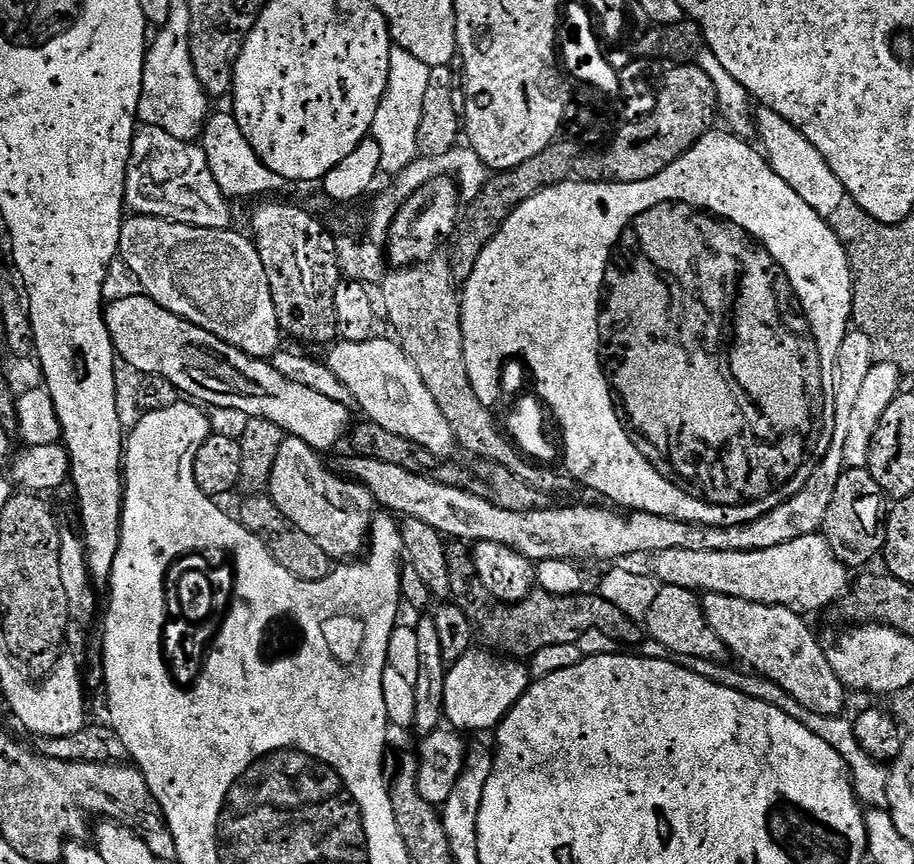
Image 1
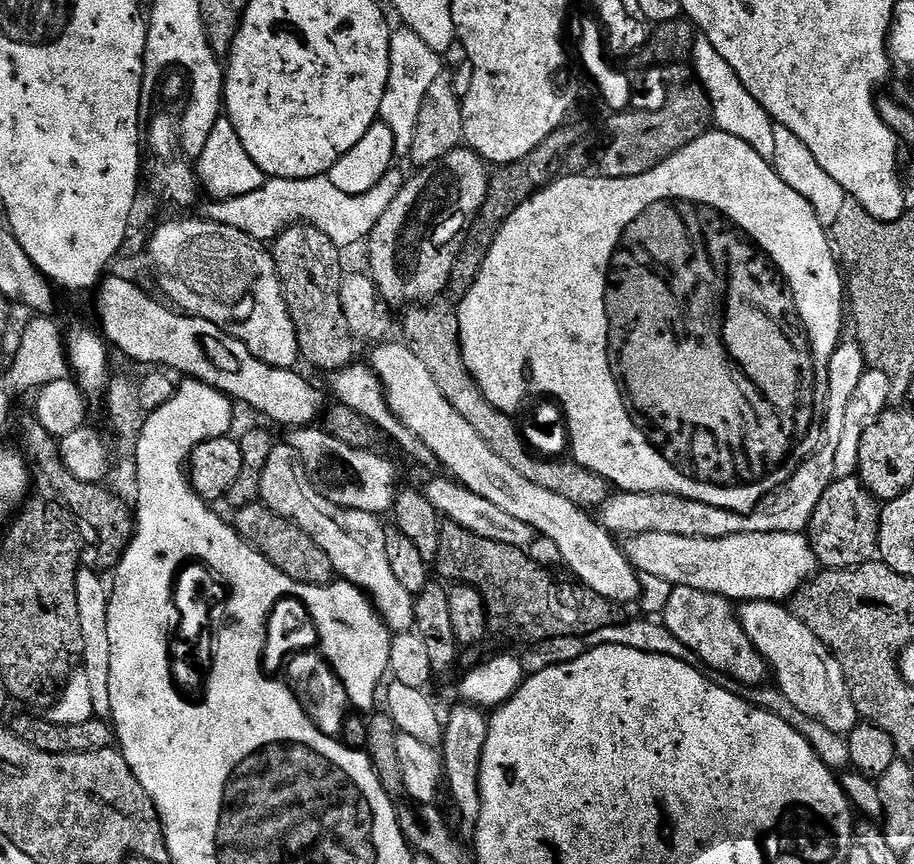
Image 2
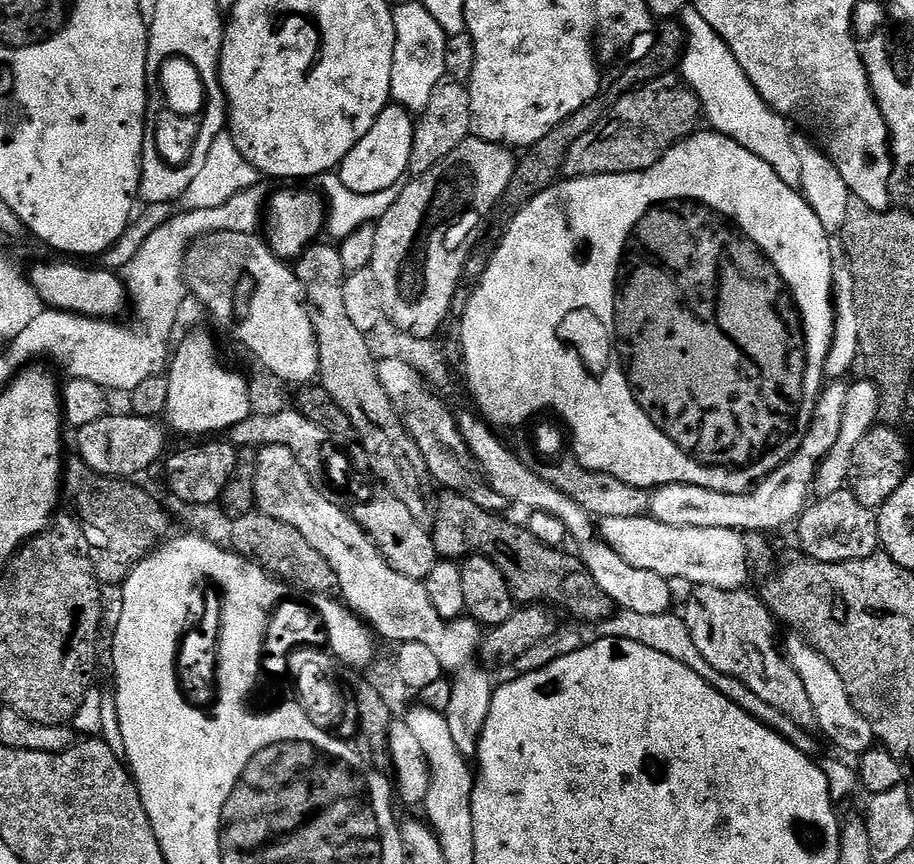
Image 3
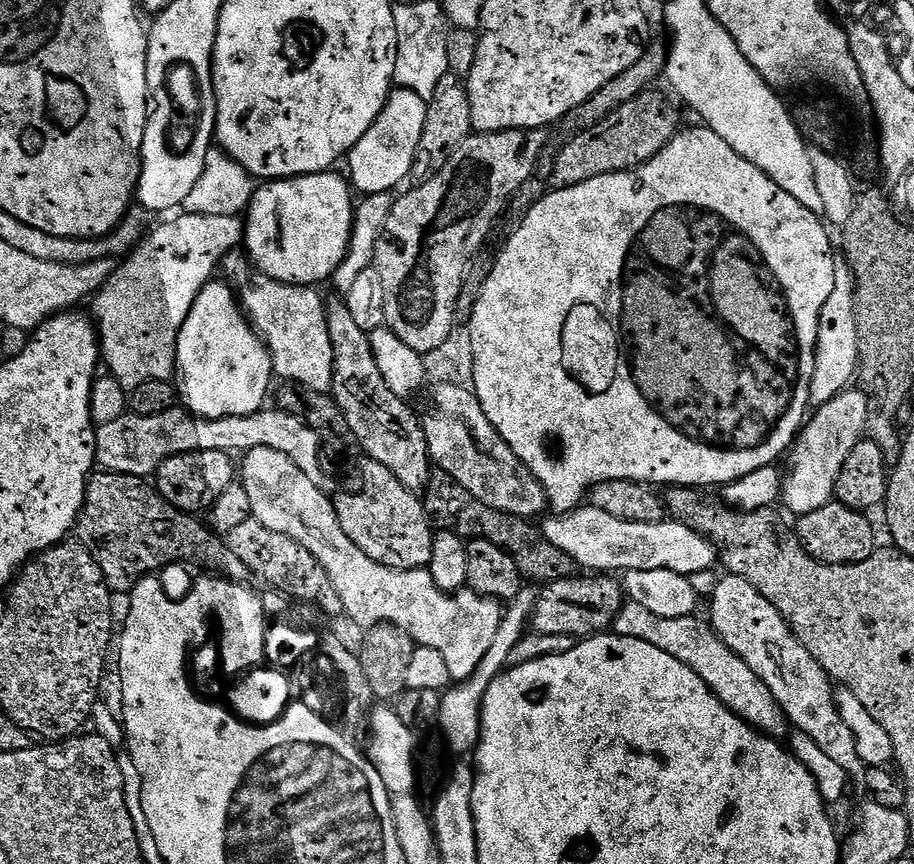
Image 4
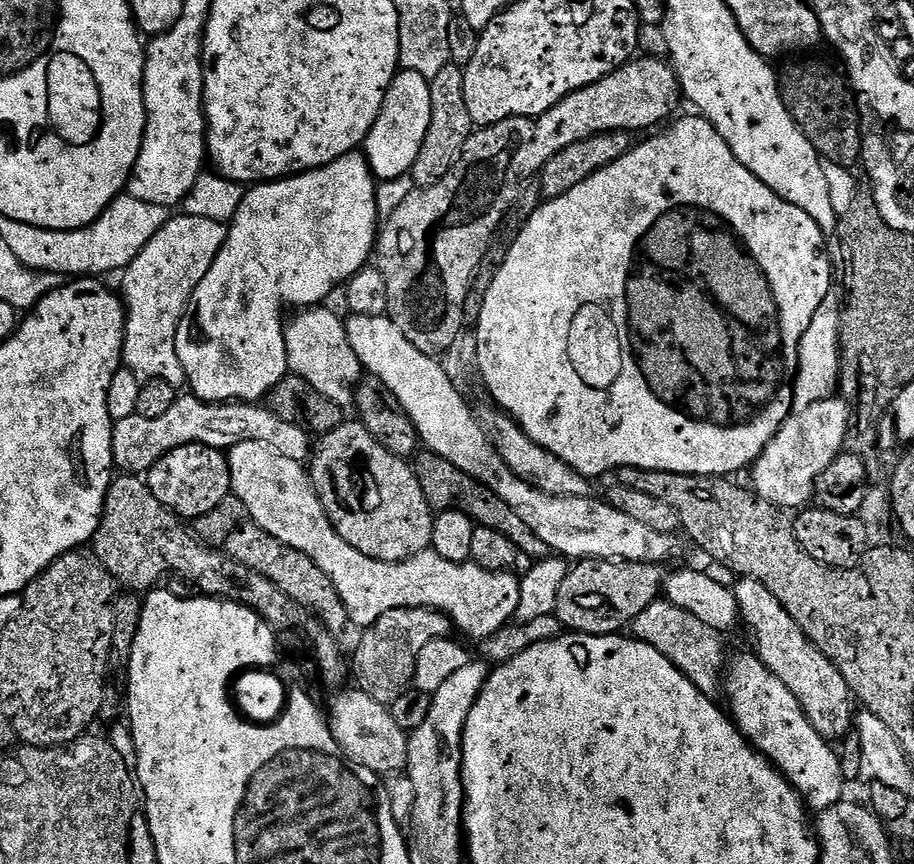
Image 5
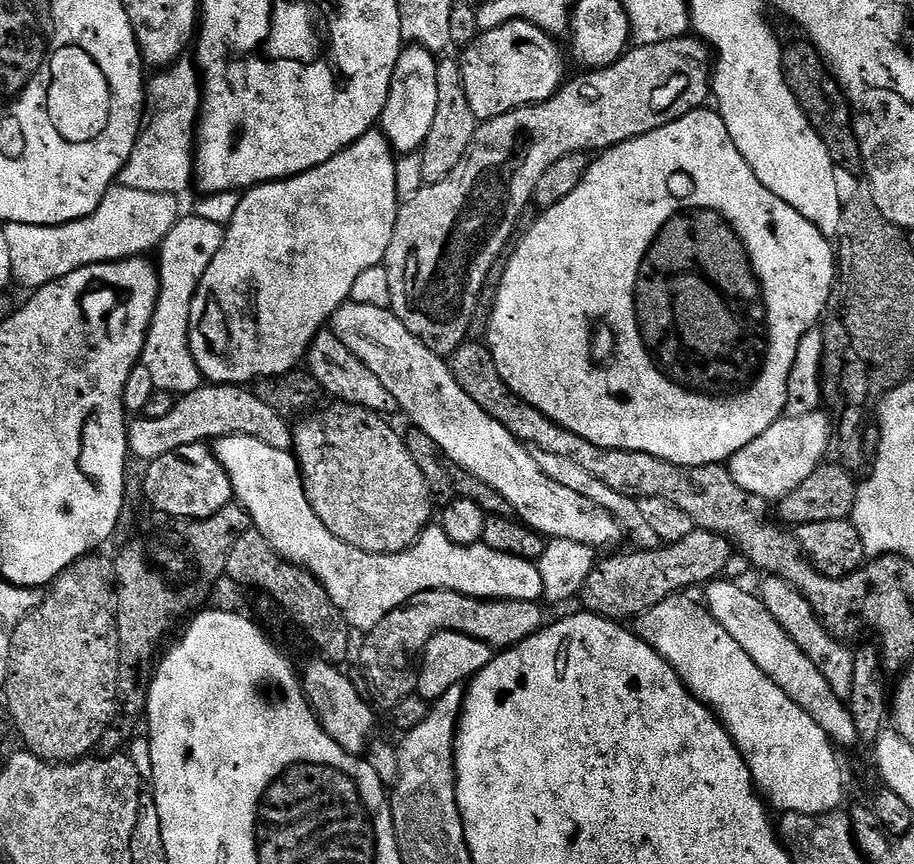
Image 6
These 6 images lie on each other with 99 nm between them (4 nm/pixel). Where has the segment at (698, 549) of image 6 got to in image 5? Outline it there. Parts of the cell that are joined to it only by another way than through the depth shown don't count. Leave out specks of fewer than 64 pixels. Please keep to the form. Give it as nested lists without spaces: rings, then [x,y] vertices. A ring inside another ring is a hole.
[[[582,560],[573,563],[569,567],[566,578],[562,582],[562,590],[558,590],[558,602],[556,603],[556,610],[554,615],[558,617],[561,625],[568,632],[581,632],[587,636],[615,636],[623,633],[625,629],[631,625],[634,618],[638,618],[638,614],[642,614],[642,610],[646,610],[646,606],[650,606],[661,595],[664,582],[666,579],[665,569],[658,564],[639,564],[638,562],[630,562],[629,560]]]

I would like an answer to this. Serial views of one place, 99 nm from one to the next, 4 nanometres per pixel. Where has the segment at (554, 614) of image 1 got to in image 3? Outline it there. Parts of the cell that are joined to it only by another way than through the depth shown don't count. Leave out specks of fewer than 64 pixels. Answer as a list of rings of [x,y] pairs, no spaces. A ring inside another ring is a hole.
[[[441,491],[434,504],[434,516],[435,512],[436,521],[430,525],[430,535],[437,557],[460,562],[478,555],[492,560],[494,566],[502,572],[508,593],[517,605],[557,604],[562,611],[569,612],[576,622],[585,624],[597,624],[612,616],[612,599],[602,594],[598,582],[594,582],[579,555],[572,553],[571,556],[564,552],[563,547],[544,545],[534,538],[523,523],[503,520],[503,515],[488,512],[457,492]]]

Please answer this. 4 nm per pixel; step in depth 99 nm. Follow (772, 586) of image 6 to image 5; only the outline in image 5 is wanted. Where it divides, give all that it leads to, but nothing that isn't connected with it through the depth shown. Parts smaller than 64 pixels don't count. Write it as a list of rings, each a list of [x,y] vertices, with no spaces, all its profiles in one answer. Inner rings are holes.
[[[740,578],[736,581],[734,591],[740,607],[740,620],[752,631],[752,636],[756,639],[755,655],[759,656],[762,663],[796,695],[798,702],[804,708],[806,718],[814,726],[814,730],[818,730],[820,736],[829,742],[843,741],[854,728],[854,711],[852,712],[854,697],[846,686],[846,678],[838,674],[838,666],[834,666],[834,662],[830,662],[830,658],[826,658],[826,654],[822,654],[818,646],[814,646],[814,642],[806,638],[798,622],[794,622],[790,614],[786,614],[786,606],[782,606],[782,602],[778,602],[778,598],[774,598],[774,594],[770,594],[770,590],[762,586],[762,582]]]

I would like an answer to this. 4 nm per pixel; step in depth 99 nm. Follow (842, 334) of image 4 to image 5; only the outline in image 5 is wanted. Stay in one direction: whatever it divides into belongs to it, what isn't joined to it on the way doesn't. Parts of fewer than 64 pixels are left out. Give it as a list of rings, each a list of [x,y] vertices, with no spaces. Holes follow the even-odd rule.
[[[837,291],[828,292],[826,298],[811,319],[809,329],[802,336],[799,343],[799,366],[797,368],[796,380],[793,384],[792,409],[801,413],[815,403],[827,400],[831,392],[837,387],[840,379],[840,366],[842,353],[840,351],[841,313],[843,312],[843,301]]]

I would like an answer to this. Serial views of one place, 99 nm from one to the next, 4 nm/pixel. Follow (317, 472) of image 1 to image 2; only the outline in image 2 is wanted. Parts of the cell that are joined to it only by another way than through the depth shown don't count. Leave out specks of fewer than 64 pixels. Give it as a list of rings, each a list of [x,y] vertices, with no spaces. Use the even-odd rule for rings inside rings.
[[[287,442],[277,443],[266,461],[266,470],[262,470],[260,500],[267,508],[293,520],[302,531],[310,534],[310,538],[326,550],[333,573],[344,579],[341,581],[363,592],[393,633],[413,631],[416,602],[413,593],[406,591],[398,578],[394,578],[394,570],[390,570],[390,558],[386,554],[386,528],[380,525],[381,517],[362,510],[334,506],[334,502],[325,498],[309,480],[300,455]]]

